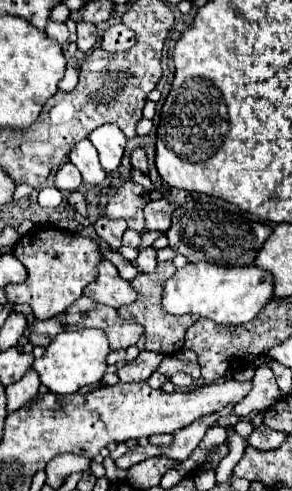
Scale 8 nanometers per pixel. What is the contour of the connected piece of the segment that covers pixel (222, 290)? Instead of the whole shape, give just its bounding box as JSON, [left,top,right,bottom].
[162,260,274,326]

